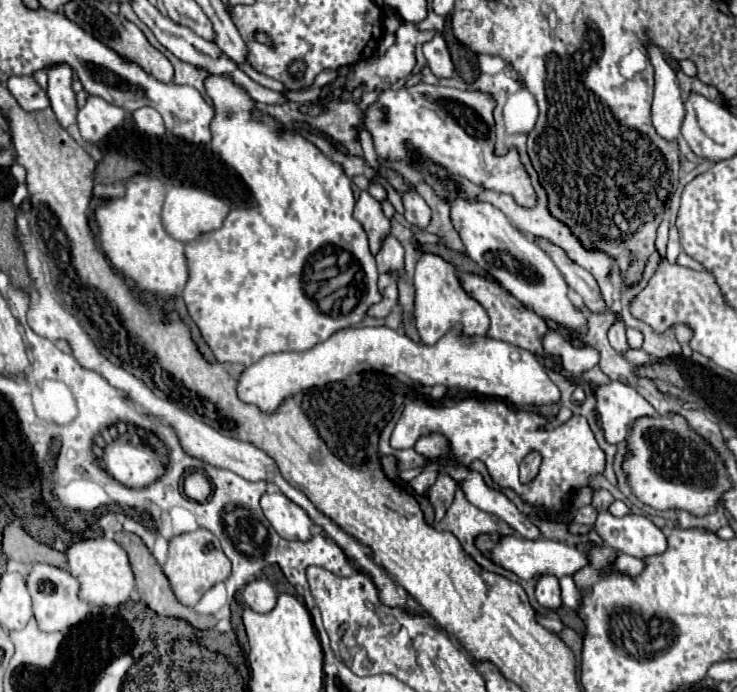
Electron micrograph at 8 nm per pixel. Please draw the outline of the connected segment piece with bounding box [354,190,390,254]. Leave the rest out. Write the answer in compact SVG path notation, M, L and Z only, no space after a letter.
M368 190L360 194L354 206L354 216L364 226L370 240L372 254L376 254L376 248L380 248L380 240L390 232L390 220L384 216L380 202Z

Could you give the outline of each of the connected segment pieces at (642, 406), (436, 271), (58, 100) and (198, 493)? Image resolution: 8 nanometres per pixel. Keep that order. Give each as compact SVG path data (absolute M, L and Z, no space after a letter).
M610 382L596 390L604 436L618 444L626 440L638 418L658 418L658 412L628 384Z
M422 254L416 272L414 272L414 286L416 286L416 328L424 344L436 344L444 334L448 334L456 324L462 326L462 338L470 336L484 336L488 330L488 314L484 308L472 300L458 282L456 268L442 260L436 254Z
M68 64L48 66L48 98L58 122L66 128L76 122L76 98L72 90L72 68Z
M194 472L184 482L184 494L196 502L204 502L210 494L210 482L204 478L204 474Z

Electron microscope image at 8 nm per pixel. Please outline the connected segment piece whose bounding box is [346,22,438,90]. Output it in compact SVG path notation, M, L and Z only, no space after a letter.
M402 24L396 32L396 42L382 58L358 62L352 68L352 78L348 80L346 88L352 90L356 84L362 82L366 90L386 90L390 88L390 84L408 78L416 64L414 46L432 40L436 34L436 30L418 32L414 24Z

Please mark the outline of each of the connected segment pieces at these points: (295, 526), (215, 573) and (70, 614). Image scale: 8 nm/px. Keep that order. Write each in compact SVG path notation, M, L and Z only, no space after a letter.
M264 494L260 506L274 526L274 530L284 540L310 540L312 538L312 518L296 502L284 494Z
M198 528L194 532L186 532L170 540L168 560L162 570L168 576L176 598L186 606L196 606L208 588L218 582L224 582L230 576L230 560L224 556L216 536L212 536L212 532L208 532L206 528Z
M34 564L34 566L30 566L28 588L30 588L30 596L34 600L34 616L38 620L40 630L44 630L44 632L54 632L54 630L64 632L72 624L78 624L80 620L84 620L84 616L88 616L88 604L78 598L80 584L66 570L54 568L50 564Z

